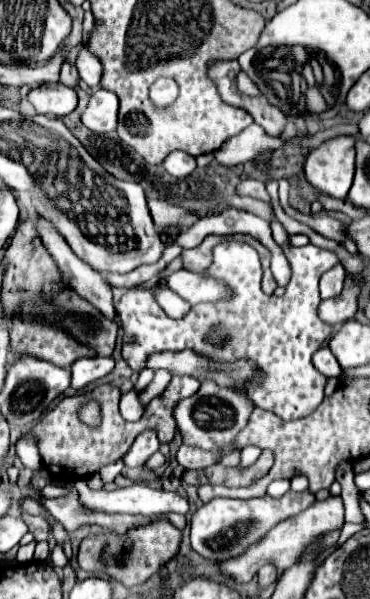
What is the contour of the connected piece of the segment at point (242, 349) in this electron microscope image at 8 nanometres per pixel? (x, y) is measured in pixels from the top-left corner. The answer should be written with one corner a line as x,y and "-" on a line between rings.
233,240
217,244
207,274
223,278
227,286
233,288
233,298
219,304
197,304
181,320
165,316
163,308
155,302
153,288
129,290
115,306
123,322
123,358
133,372
141,372
143,358
165,350
195,348
213,360
237,360
247,356
249,360
255,360
265,374
263,384
243,388
257,408
275,412
281,420
309,416
323,402
323,388
327,384
327,378
315,370
311,356
333,332
333,328
323,324
317,316
317,306
321,302
319,278
339,264
339,258
335,252
315,244
307,244
307,248
289,244
289,264
293,276
287,284
287,292
281,298
267,298
257,280
255,266
245,264
245,248
241,248
241,242

